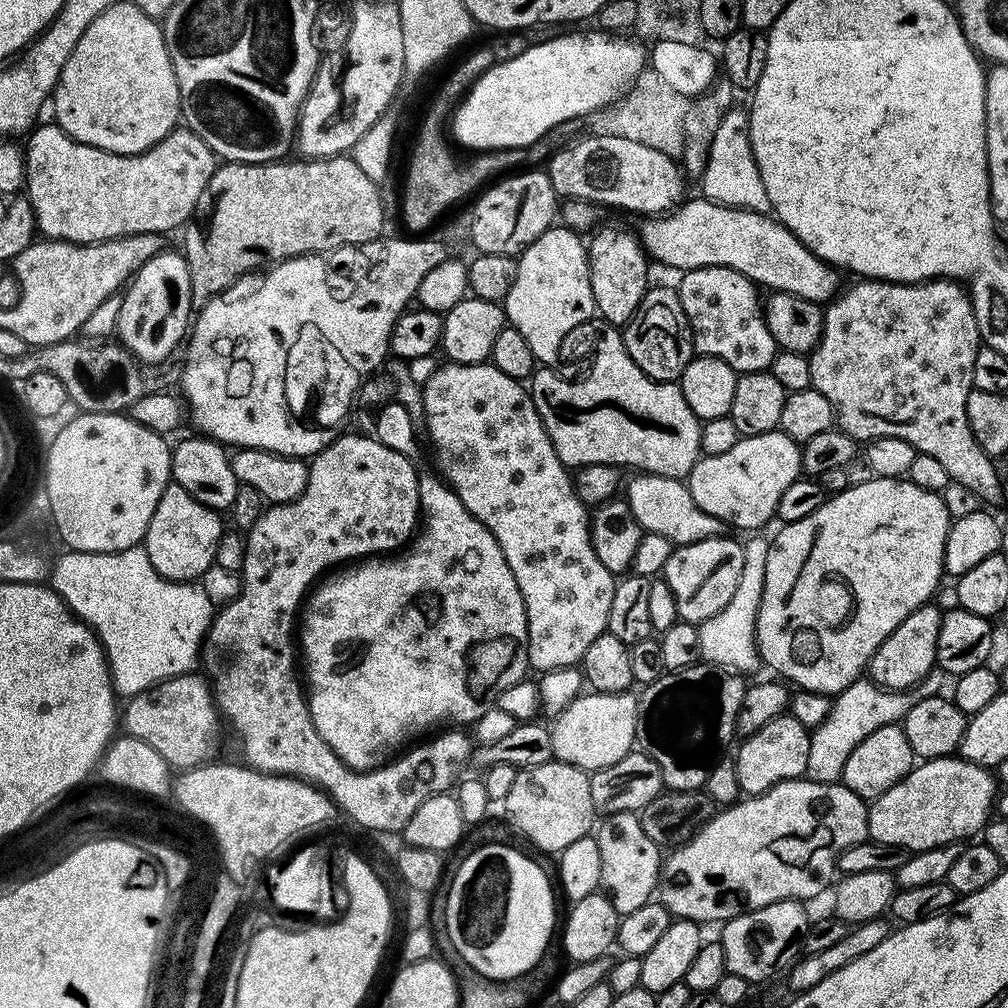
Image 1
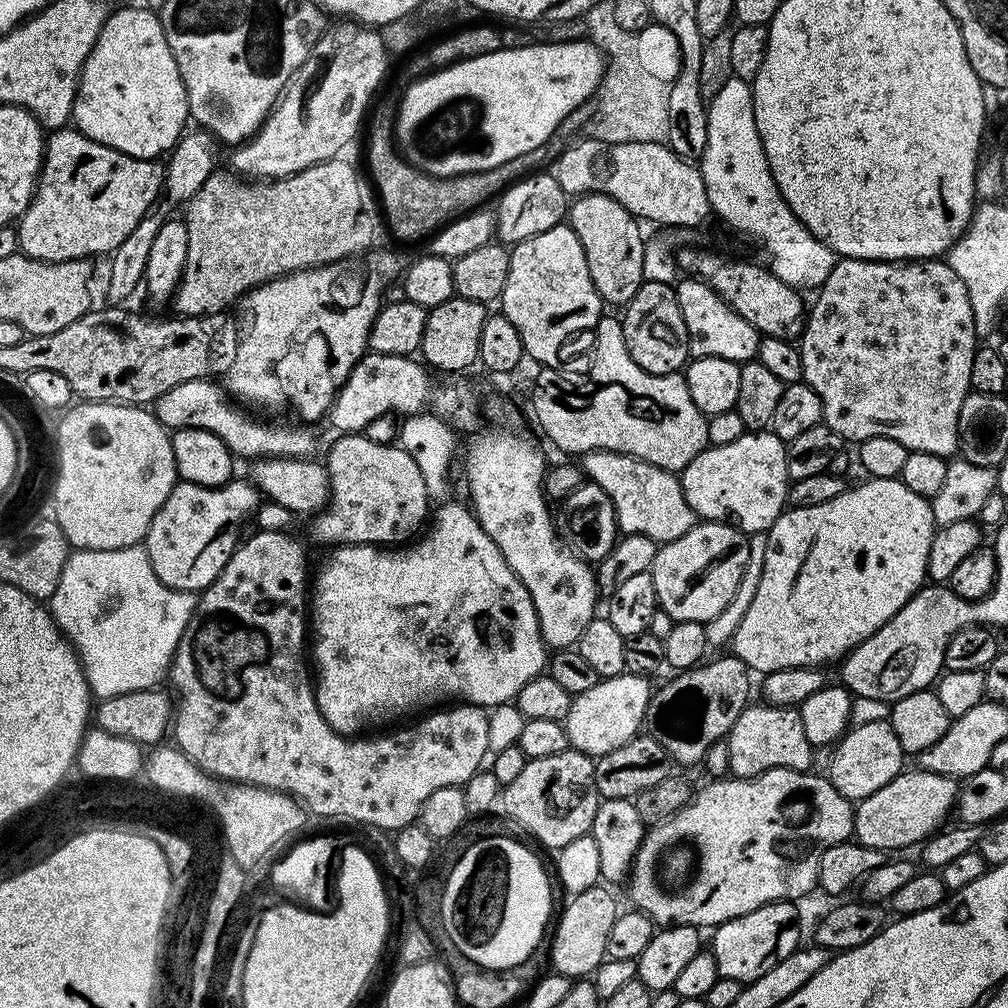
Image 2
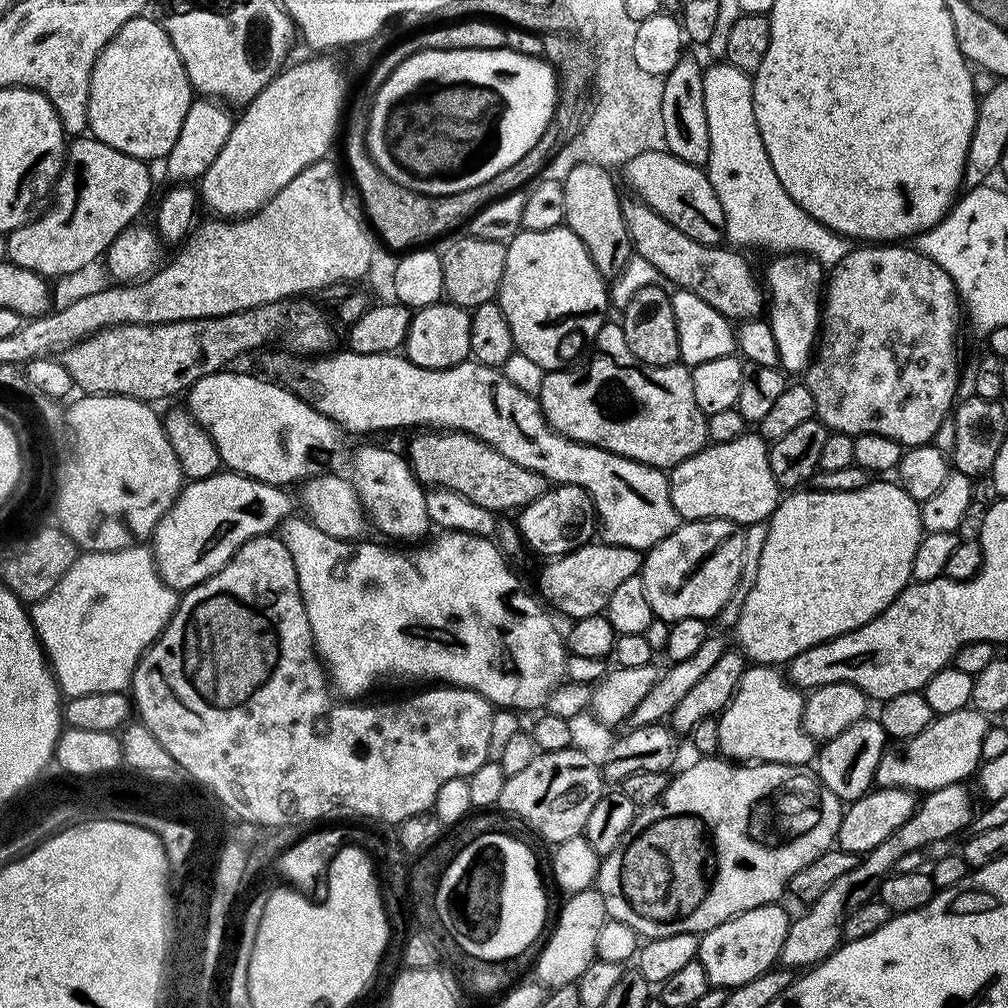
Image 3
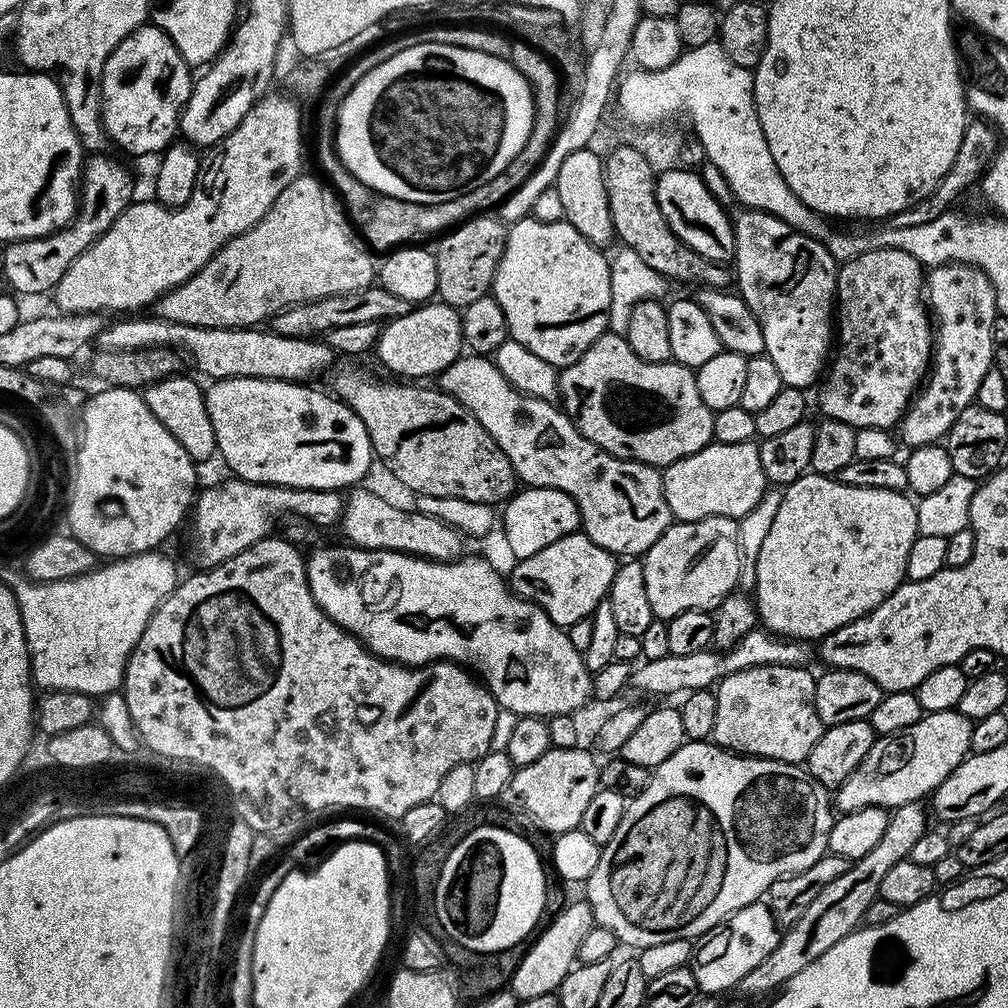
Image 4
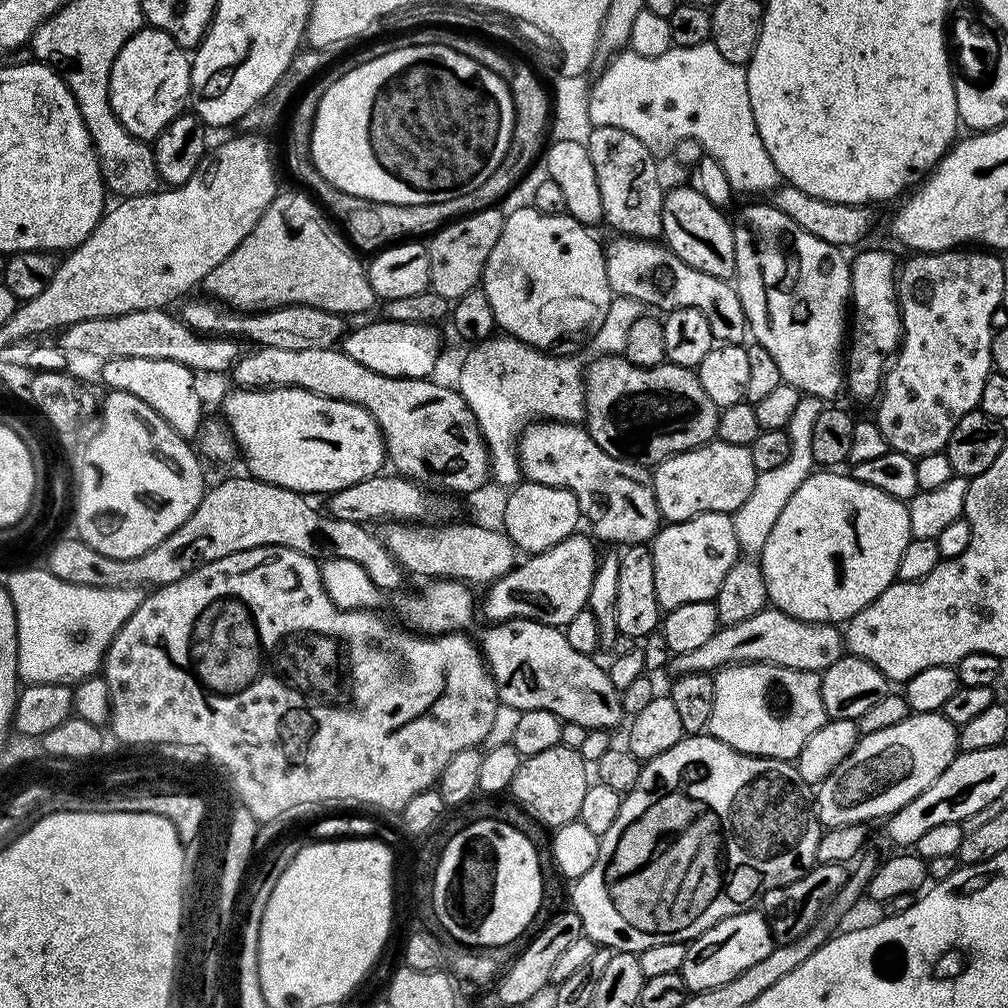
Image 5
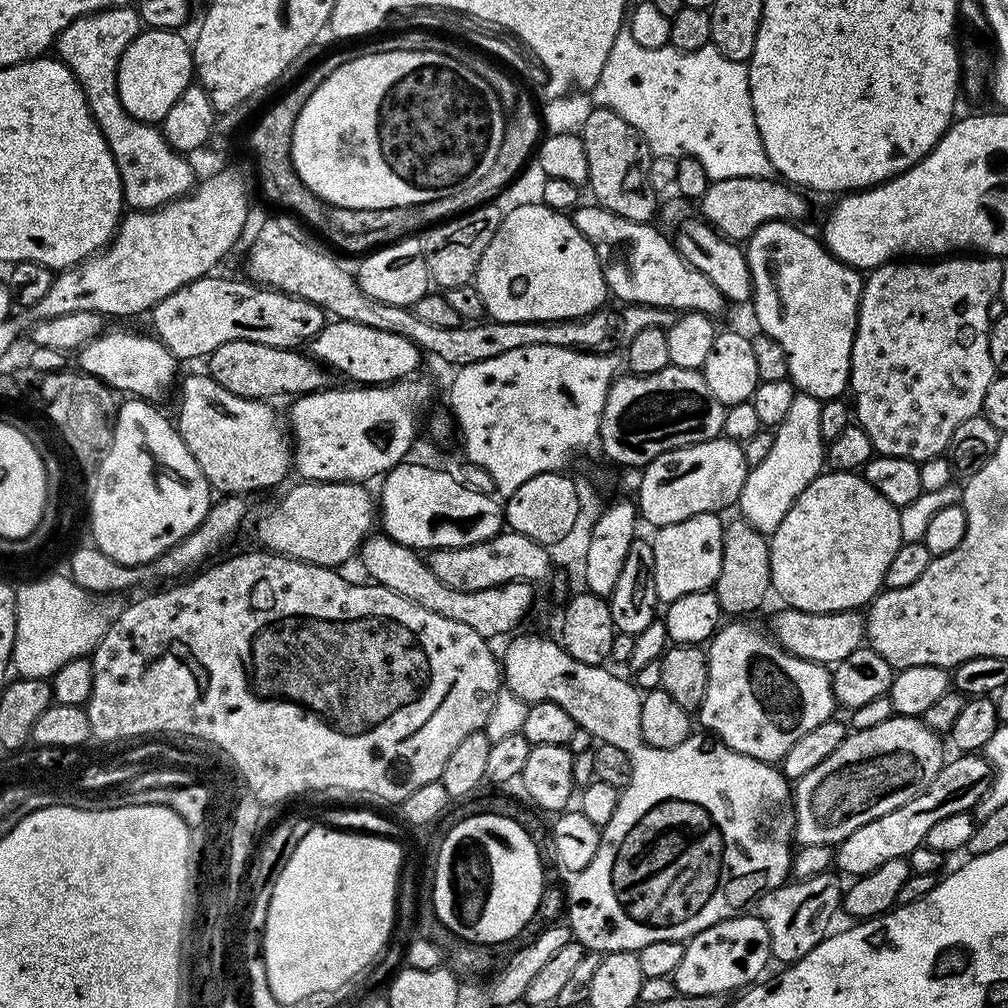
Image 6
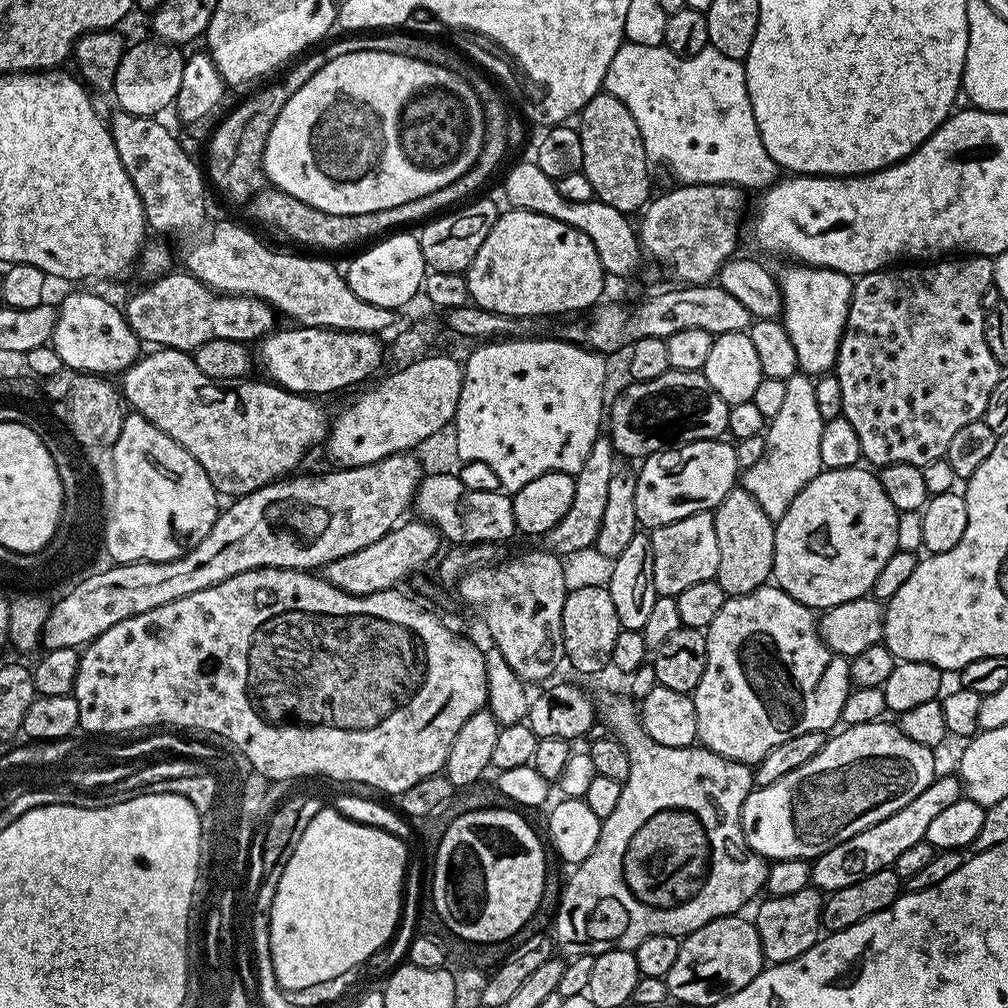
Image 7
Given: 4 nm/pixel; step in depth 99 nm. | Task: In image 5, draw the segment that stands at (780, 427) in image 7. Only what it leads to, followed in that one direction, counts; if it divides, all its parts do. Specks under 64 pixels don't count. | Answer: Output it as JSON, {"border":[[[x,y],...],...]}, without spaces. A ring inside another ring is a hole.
{"border":[[[801,395],[798,407],[794,409],[794,415],[790,417],[786,429],[790,438],[788,457],[778,466],[774,466],[774,470],[759,473],[754,482],[754,490],[750,490],[750,498],[746,498],[746,502],[742,502],[742,506],[738,506],[738,510],[731,513],[734,534],[745,557],[759,557],[760,551],[766,546],[766,538],[770,538],[770,530],[774,530],[774,522],[778,522],[786,502],[790,502],[794,490],[798,490],[798,486],[802,486],[802,482],[806,482],[806,478],[812,475],[814,454],[810,454],[810,442],[814,439],[814,422],[825,406],[825,401],[816,396]]]}

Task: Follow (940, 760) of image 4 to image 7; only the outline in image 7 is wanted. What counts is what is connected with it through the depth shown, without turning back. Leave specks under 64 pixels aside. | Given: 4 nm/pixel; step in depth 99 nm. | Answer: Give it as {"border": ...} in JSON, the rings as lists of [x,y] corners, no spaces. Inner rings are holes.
{"border":[[[878,719],[862,726],[847,726],[840,730],[844,732],[829,735],[822,750],[818,750],[818,754],[798,770],[782,774],[782,778],[778,778],[778,782],[770,782],[770,786],[753,787],[740,815],[742,834],[748,847],[769,862],[811,862],[826,854],[826,850],[846,842],[846,838],[854,838],[854,834],[882,822],[882,818],[890,818],[890,814],[914,802],[914,798],[918,798],[918,794],[922,794],[922,790],[926,790],[938,775],[933,749],[906,738],[895,723],[884,723],[883,719]]]}

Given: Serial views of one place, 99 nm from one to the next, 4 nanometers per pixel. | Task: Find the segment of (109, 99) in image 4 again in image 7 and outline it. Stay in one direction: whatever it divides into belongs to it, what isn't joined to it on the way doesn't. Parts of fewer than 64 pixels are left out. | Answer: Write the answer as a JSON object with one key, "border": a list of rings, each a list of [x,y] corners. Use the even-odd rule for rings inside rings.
{"border":[[[159,38],[140,40],[136,45],[125,47],[124,56],[118,62],[116,77],[111,91],[123,111],[153,118],[161,115],[163,108],[171,109],[176,103],[178,86],[182,86],[182,70],[185,53],[175,44],[166,44]]]}

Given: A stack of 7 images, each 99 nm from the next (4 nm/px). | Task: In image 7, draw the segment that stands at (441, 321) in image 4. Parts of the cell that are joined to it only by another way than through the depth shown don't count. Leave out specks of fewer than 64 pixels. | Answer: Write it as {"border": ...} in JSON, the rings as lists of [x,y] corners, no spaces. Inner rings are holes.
{"border":[[[283,326],[277,327],[275,330],[268,333],[263,340],[259,341],[258,348],[260,348],[260,356],[258,352],[258,360],[264,363],[264,368],[268,373],[266,373],[267,379],[271,383],[278,385],[280,388],[285,388],[291,392],[296,392],[299,396],[310,396],[313,398],[324,398],[327,392],[340,392],[343,388],[352,388],[355,384],[360,384],[363,380],[371,381],[376,371],[384,364],[384,356],[386,360],[386,344],[380,341],[381,337],[379,335],[373,334],[371,332],[343,332],[337,328],[305,328],[303,326],[288,326],[292,328],[283,328]]]}

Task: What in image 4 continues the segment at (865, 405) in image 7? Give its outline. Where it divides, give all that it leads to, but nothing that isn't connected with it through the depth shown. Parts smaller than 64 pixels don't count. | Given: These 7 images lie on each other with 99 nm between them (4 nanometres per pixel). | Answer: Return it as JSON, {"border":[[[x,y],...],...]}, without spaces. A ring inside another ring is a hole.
{"border":[[[940,264],[926,276],[926,304],[934,321],[934,347],[930,371],[920,389],[912,397],[911,404],[904,411],[898,425],[898,440],[909,449],[927,444],[939,444],[947,437],[950,426],[958,422],[958,414],[966,410],[976,400],[978,386],[986,372],[994,367],[994,343],[991,326],[998,314],[996,291],[981,268],[972,264]]]}

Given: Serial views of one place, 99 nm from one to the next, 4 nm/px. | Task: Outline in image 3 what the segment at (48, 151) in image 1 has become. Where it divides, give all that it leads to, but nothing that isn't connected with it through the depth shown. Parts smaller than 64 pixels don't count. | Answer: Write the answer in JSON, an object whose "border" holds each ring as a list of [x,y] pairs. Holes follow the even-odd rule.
{"border":[[[85,134],[77,136],[67,145],[66,155],[64,158],[64,169],[60,171],[60,180],[56,183],[54,199],[51,201],[50,207],[43,214],[31,220],[29,224],[23,224],[20,228],[14,229],[13,232],[7,233],[8,237],[8,260],[22,270],[30,270],[34,274],[45,278],[53,278],[52,276],[72,276],[75,272],[80,272],[83,268],[88,268],[96,259],[103,257],[108,251],[108,247],[115,242],[118,237],[126,231],[127,228],[133,227],[137,223],[136,220],[140,216],[140,211],[148,204],[148,195],[152,192],[152,180],[148,177],[149,165],[145,161],[134,158],[130,154],[122,154],[118,150],[114,150],[110,146],[106,146],[101,140],[92,139],[91,135]]]}

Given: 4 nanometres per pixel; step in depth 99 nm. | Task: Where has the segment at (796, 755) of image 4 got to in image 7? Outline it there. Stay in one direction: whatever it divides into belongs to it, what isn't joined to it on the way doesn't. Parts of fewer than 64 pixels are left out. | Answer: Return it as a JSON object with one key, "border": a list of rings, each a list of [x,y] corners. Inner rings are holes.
{"border":[[[775,583],[764,584],[750,594],[727,597],[722,610],[718,610],[718,615],[714,617],[714,622],[710,622],[706,635],[708,637],[706,670],[702,674],[702,682],[698,682],[695,692],[691,693],[694,702],[694,714],[698,714],[696,738],[703,747],[709,748],[714,754],[718,754],[727,760],[755,766],[760,763],[762,758],[766,758],[766,754],[770,754],[770,750],[774,750],[774,746],[782,746],[782,742],[790,742],[790,738],[798,738],[798,734],[810,734],[811,732],[828,734],[840,724],[842,706],[846,706],[846,698],[850,691],[850,681],[848,679],[849,657],[839,656],[837,652],[826,646],[826,642],[820,637],[818,631],[816,612],[802,602],[790,598],[790,594],[783,592]]]}

